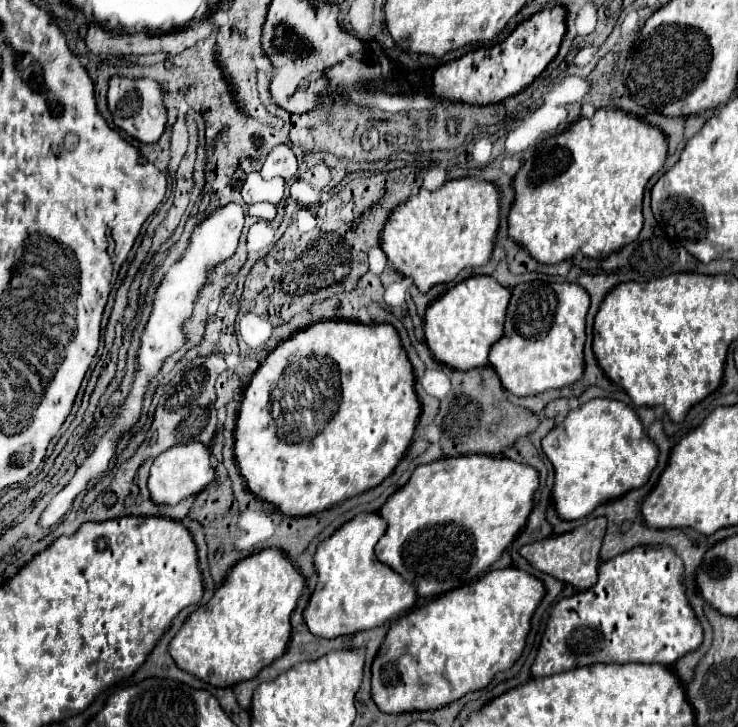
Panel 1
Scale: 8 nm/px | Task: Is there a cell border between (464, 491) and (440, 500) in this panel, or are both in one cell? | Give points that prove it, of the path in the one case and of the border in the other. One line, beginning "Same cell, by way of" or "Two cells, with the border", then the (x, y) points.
Same cell, by way of (449, 491)

